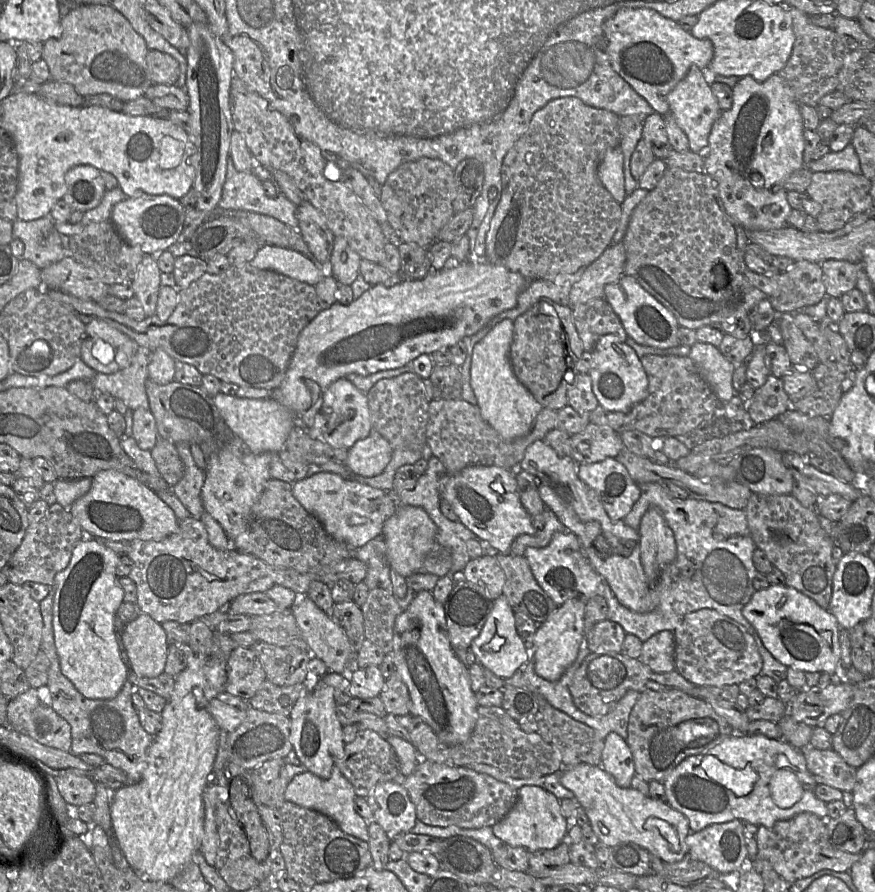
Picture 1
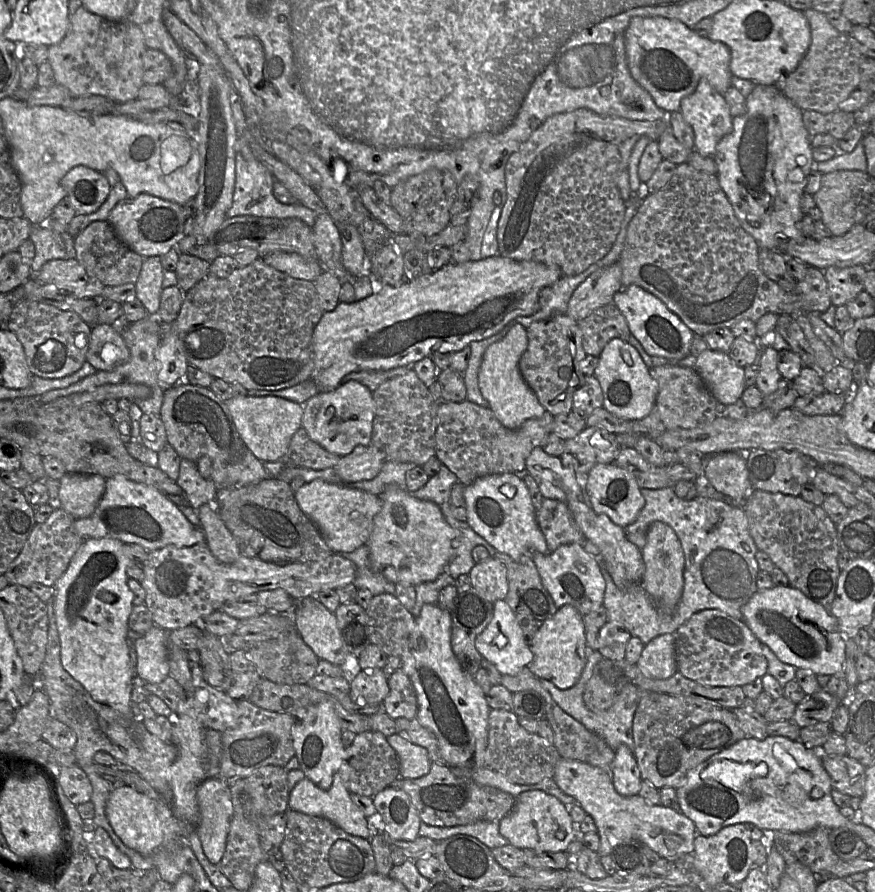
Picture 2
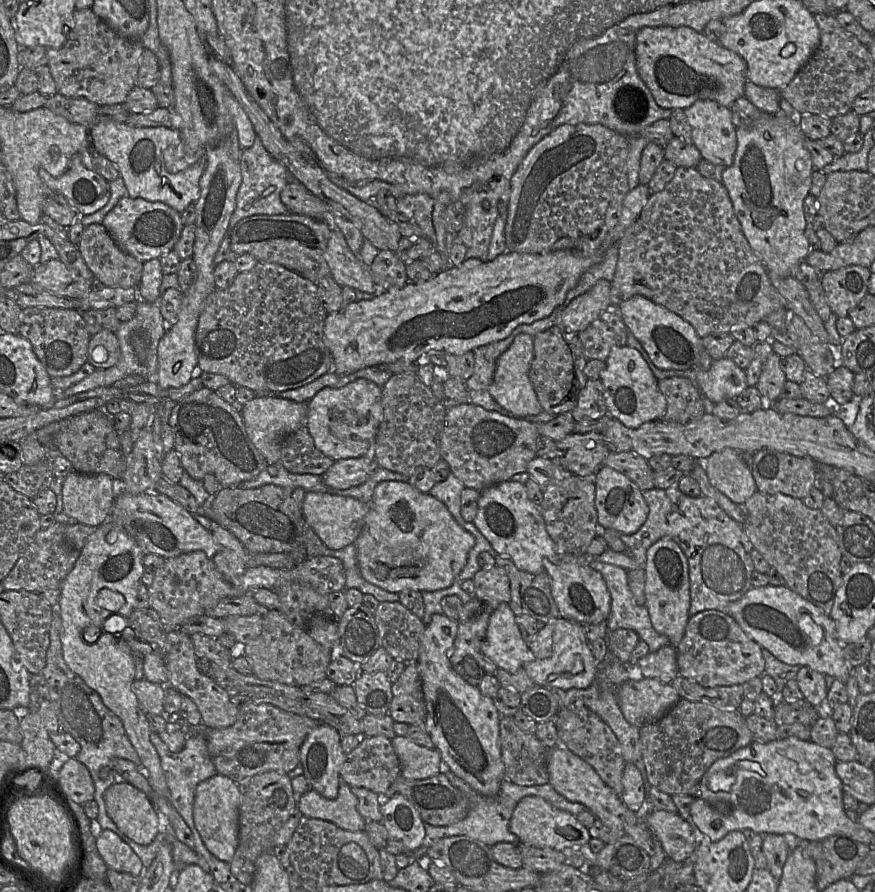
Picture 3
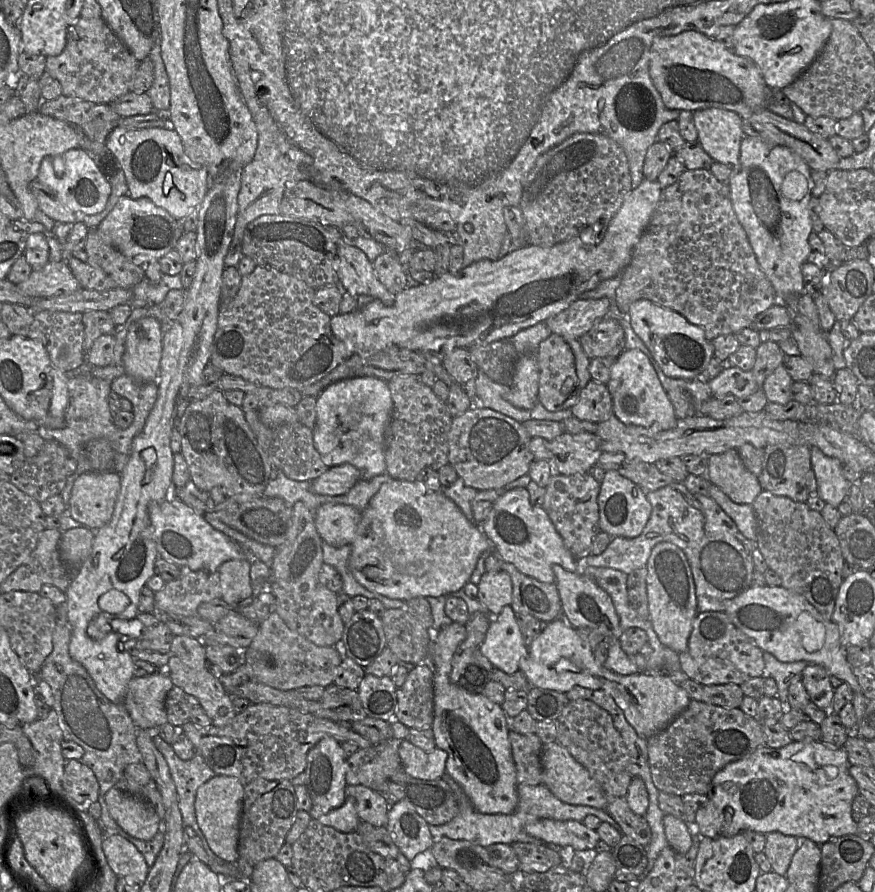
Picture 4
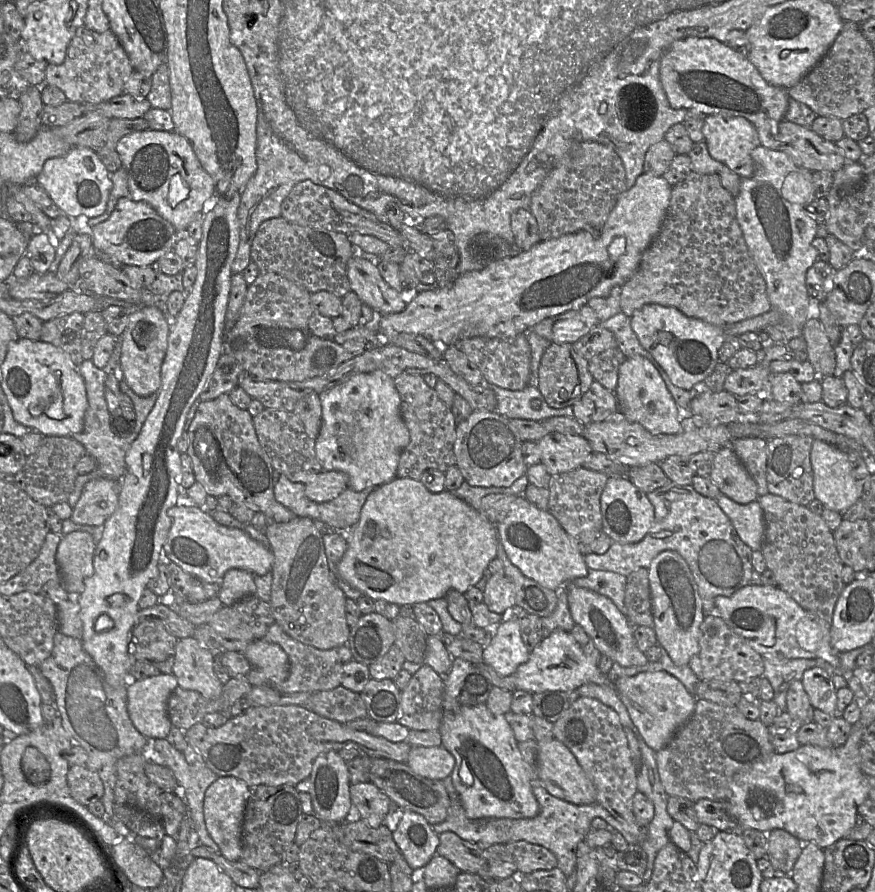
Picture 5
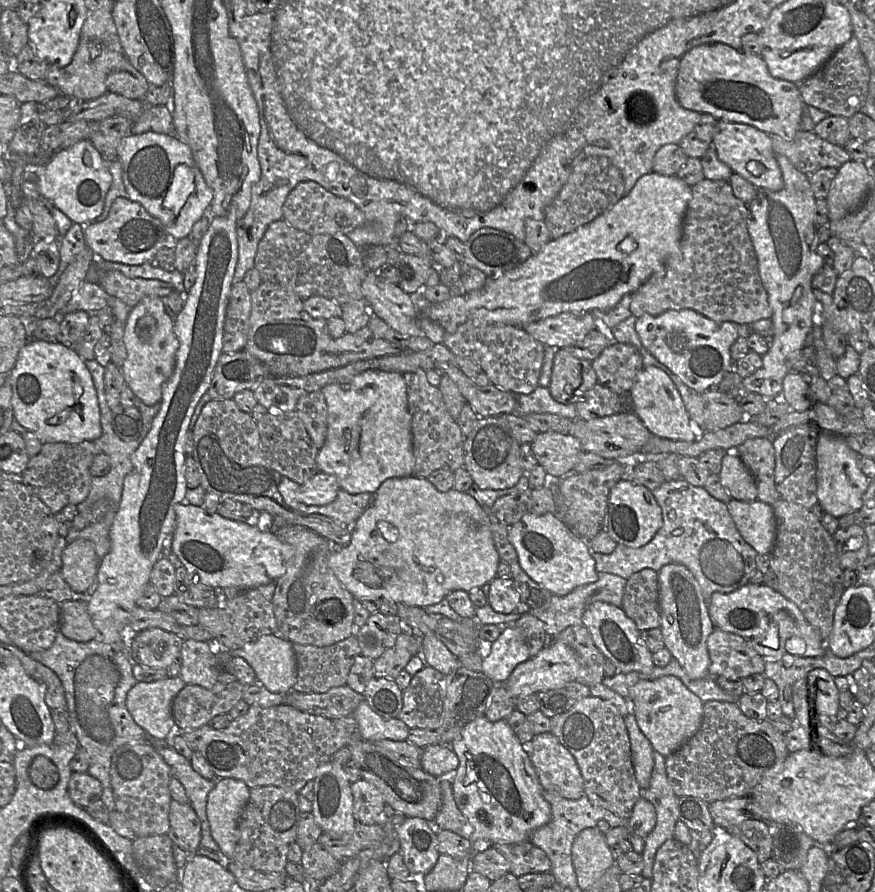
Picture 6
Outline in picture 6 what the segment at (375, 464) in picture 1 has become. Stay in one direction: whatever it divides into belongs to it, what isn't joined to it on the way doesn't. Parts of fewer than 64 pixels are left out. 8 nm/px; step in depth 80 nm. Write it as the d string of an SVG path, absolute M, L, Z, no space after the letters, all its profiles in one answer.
M318 471L300 485L297 500L311 506L326 505L336 499L340 489L335 476Z

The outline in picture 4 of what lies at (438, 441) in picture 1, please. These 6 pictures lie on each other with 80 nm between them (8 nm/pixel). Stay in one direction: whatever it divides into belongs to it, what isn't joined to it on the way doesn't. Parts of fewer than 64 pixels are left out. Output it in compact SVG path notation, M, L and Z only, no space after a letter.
M474 404L464 414L452 419L448 436L449 463L467 486L481 490L500 490L514 480L528 474L534 461L529 444L532 437L522 423L490 408Z

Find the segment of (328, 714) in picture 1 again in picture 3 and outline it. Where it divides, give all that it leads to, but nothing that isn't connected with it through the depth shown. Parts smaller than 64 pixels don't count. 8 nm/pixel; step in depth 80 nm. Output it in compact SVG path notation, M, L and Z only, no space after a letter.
M318 723L300 749L300 764L311 788L331 800L338 796L346 756L341 740L335 728Z

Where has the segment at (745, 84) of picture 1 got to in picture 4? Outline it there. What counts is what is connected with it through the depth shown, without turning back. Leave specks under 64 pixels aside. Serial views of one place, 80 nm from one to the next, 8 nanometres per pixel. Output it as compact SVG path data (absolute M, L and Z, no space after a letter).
M745 136L741 142L740 165L741 169L733 173L727 185L735 215L747 235L759 266L771 282L778 301L805 293L802 265L813 257L813 251L808 242L808 237L813 230L808 211L808 203L814 187L812 170L798 154L789 148L770 145L750 136Z

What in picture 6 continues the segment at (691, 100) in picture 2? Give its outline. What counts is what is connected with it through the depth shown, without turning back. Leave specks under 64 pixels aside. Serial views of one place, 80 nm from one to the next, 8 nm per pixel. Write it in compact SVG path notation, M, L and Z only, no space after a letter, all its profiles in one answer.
M718 120L712 145L720 161L758 190L779 191L784 187L776 153L767 133L748 124Z

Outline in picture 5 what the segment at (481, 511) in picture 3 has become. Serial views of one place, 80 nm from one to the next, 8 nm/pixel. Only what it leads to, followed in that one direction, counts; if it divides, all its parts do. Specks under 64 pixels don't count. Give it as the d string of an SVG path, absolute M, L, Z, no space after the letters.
M517 495L506 517L494 525L509 560L526 577L542 586L559 590L574 579L588 575L584 555L558 520L548 510L538 509L523 495Z

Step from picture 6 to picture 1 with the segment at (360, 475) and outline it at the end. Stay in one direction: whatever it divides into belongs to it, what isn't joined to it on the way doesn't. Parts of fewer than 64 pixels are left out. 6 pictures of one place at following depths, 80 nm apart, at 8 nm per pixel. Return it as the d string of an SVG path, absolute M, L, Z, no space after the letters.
M338 379L325 391L322 406L315 415L312 426L306 427L304 422L301 426L312 438L334 448L349 450L356 441L371 434L372 426L367 396L347 379Z

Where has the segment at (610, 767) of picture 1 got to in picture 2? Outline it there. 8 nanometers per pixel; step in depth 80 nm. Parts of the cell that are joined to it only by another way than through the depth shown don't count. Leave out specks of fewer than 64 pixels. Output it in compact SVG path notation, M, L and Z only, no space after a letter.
M624 744L617 747L611 765L611 778L615 790L622 796L638 795L641 772L633 752Z

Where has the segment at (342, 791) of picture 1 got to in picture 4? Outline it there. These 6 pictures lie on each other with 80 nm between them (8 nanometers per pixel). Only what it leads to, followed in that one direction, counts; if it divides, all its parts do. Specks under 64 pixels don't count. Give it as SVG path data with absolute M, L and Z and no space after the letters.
M347 796L345 803L339 808L322 812L313 805L309 813L312 819L345 833L356 832L361 822L356 811L356 799L352 796Z

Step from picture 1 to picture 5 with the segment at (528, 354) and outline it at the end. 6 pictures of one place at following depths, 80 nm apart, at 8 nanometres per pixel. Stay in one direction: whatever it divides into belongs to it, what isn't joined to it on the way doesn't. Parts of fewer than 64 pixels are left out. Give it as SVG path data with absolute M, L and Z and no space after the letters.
M551 343L542 355L537 387L550 407L561 409L573 406L588 391L593 381L589 360L579 355L572 344Z

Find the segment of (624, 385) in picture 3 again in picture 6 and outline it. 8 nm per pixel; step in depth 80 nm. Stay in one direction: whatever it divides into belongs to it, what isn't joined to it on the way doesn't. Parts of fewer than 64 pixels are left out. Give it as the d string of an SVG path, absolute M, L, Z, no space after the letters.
M644 366L637 374L629 395L632 400L633 413L639 417L652 435L685 442L693 442L700 435L683 404L679 391L671 379L659 368Z

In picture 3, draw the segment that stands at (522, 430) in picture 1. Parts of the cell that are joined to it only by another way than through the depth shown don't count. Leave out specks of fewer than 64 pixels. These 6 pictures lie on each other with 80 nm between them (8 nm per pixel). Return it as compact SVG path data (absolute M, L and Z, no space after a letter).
M526 333L518 334L510 347L496 361L493 381L489 387L491 396L512 416L525 418L543 411L529 379L529 369L534 356L534 338Z

